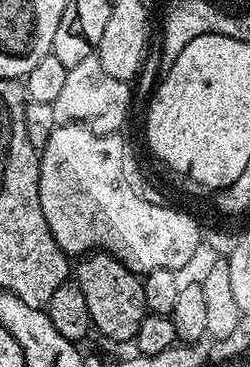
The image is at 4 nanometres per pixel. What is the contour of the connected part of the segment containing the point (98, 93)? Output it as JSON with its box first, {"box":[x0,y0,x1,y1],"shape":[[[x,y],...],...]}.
{"box":[54,56,132,134],"shape":[[[95,56],[88,60],[80,60],[80,64],[69,67],[68,76],[64,80],[64,89],[60,91],[60,96],[56,96],[54,101],[54,111],[59,124],[81,124],[87,126],[92,132],[97,134],[116,134],[123,128],[126,117],[130,114],[130,94],[132,95],[131,83],[116,80],[116,76],[104,72],[104,64]]]}

